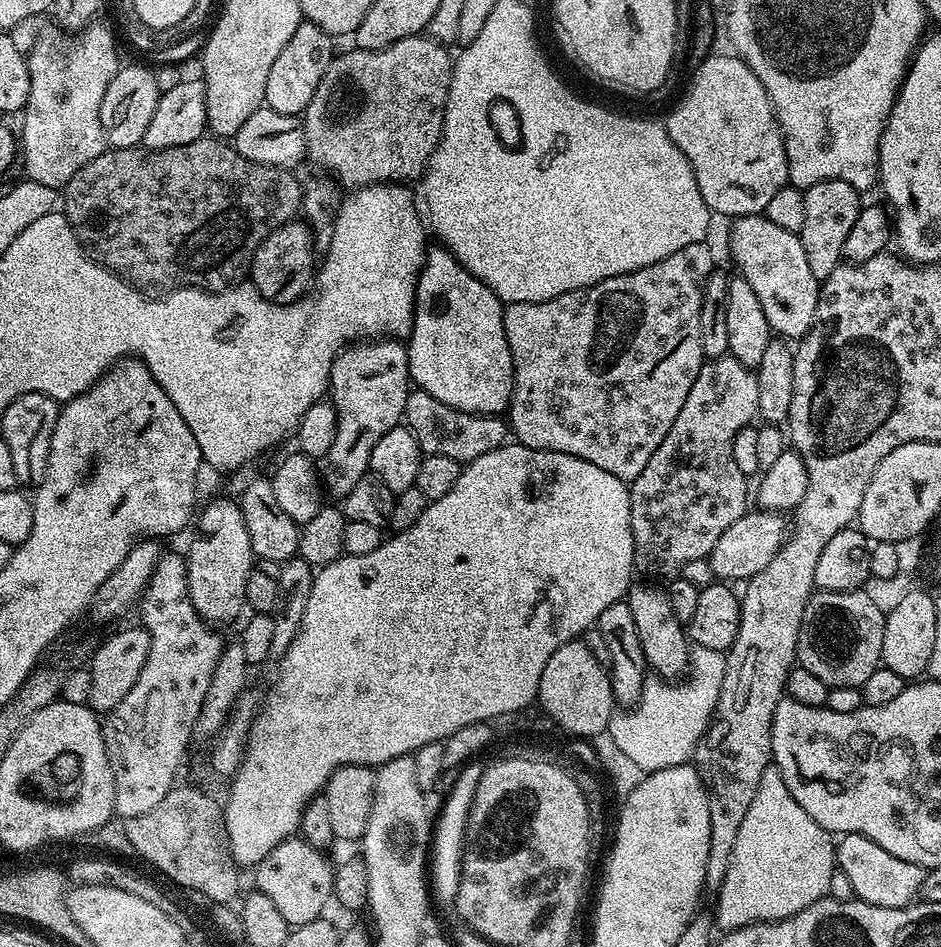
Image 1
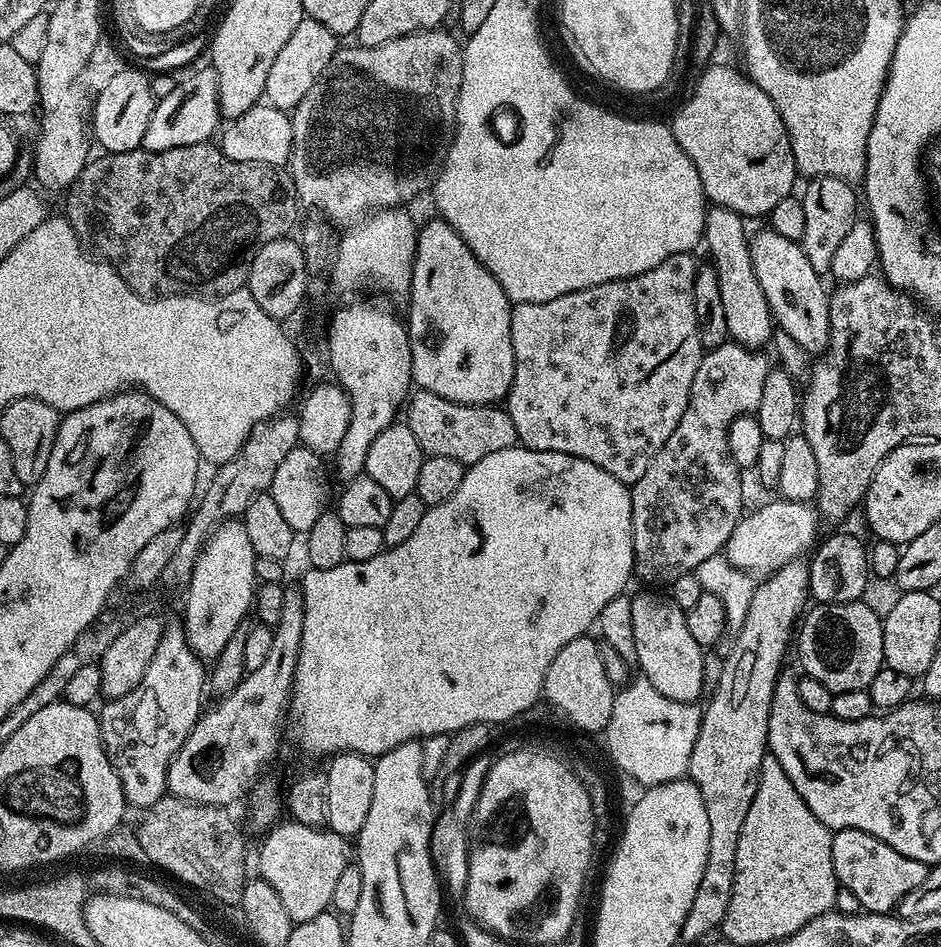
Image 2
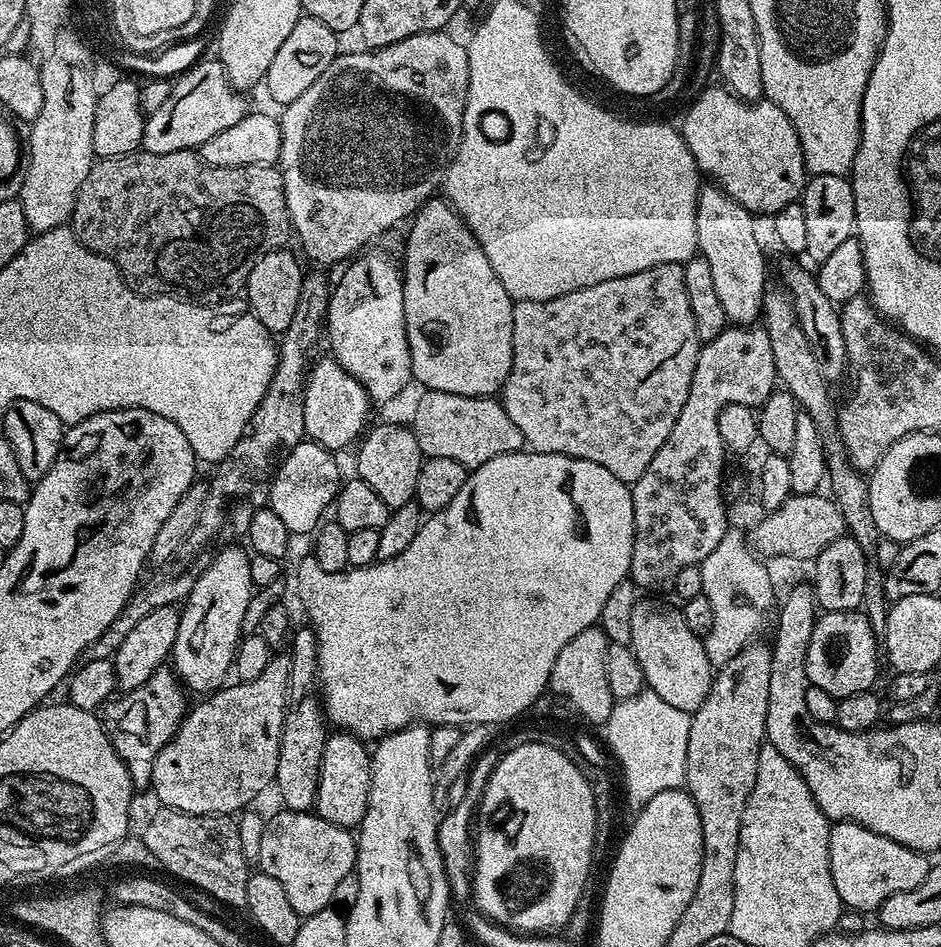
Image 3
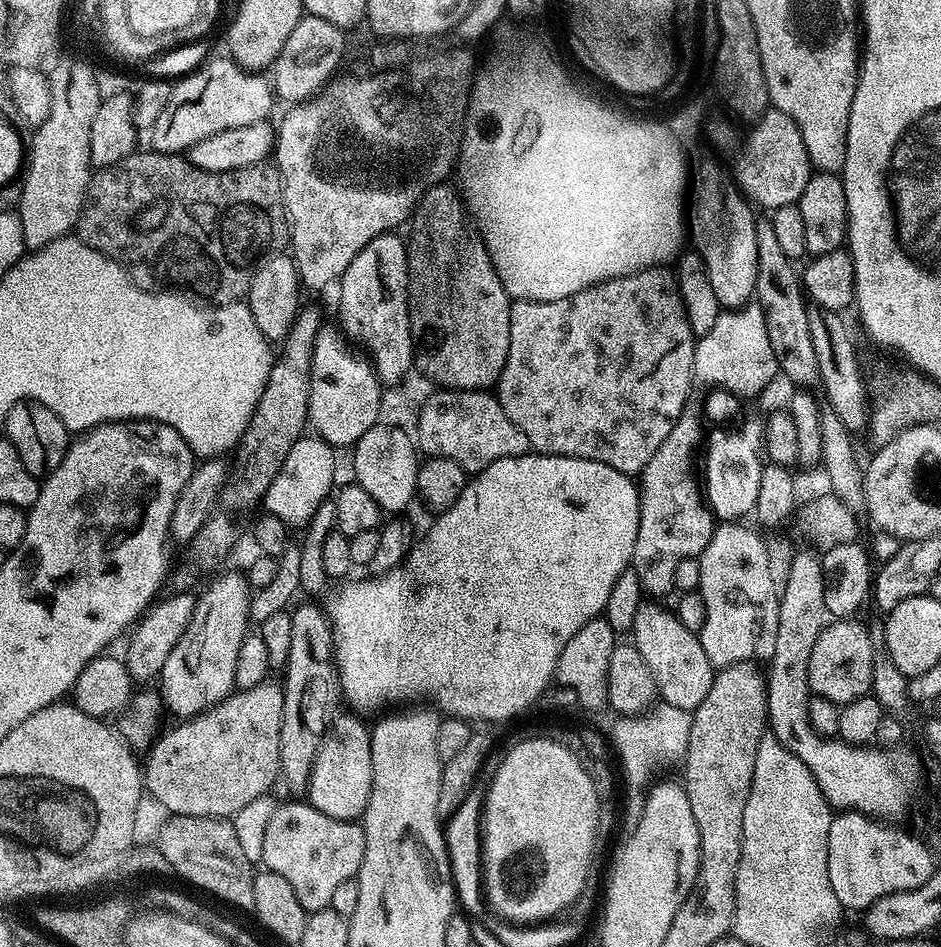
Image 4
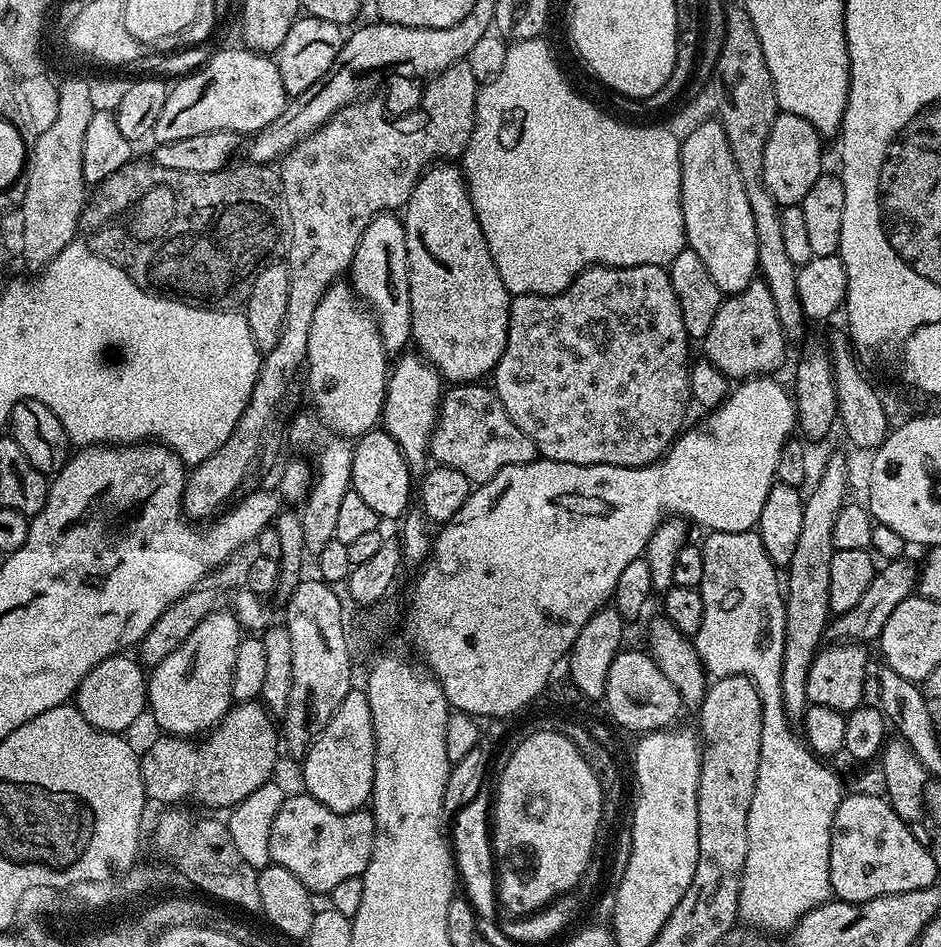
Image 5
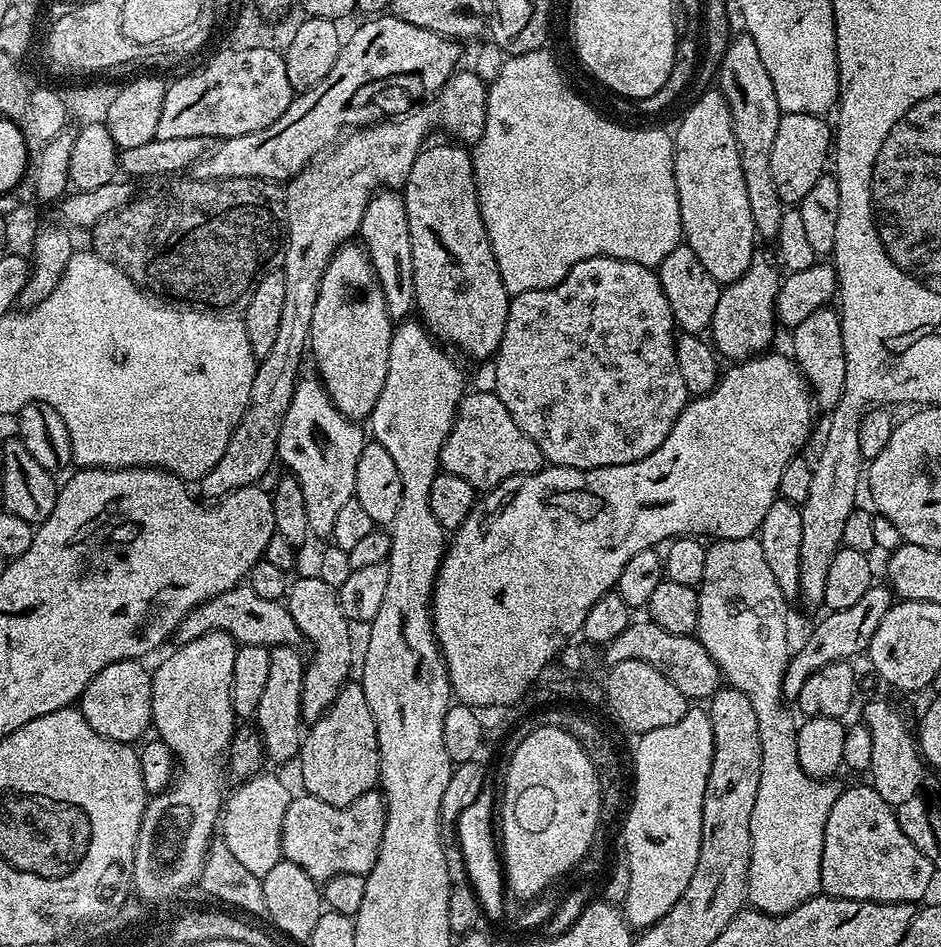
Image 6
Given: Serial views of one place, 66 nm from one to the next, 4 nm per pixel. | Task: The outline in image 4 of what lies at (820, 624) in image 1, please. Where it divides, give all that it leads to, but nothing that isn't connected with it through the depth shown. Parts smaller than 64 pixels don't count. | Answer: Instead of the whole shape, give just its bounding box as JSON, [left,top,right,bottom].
[808,618,872,706]

